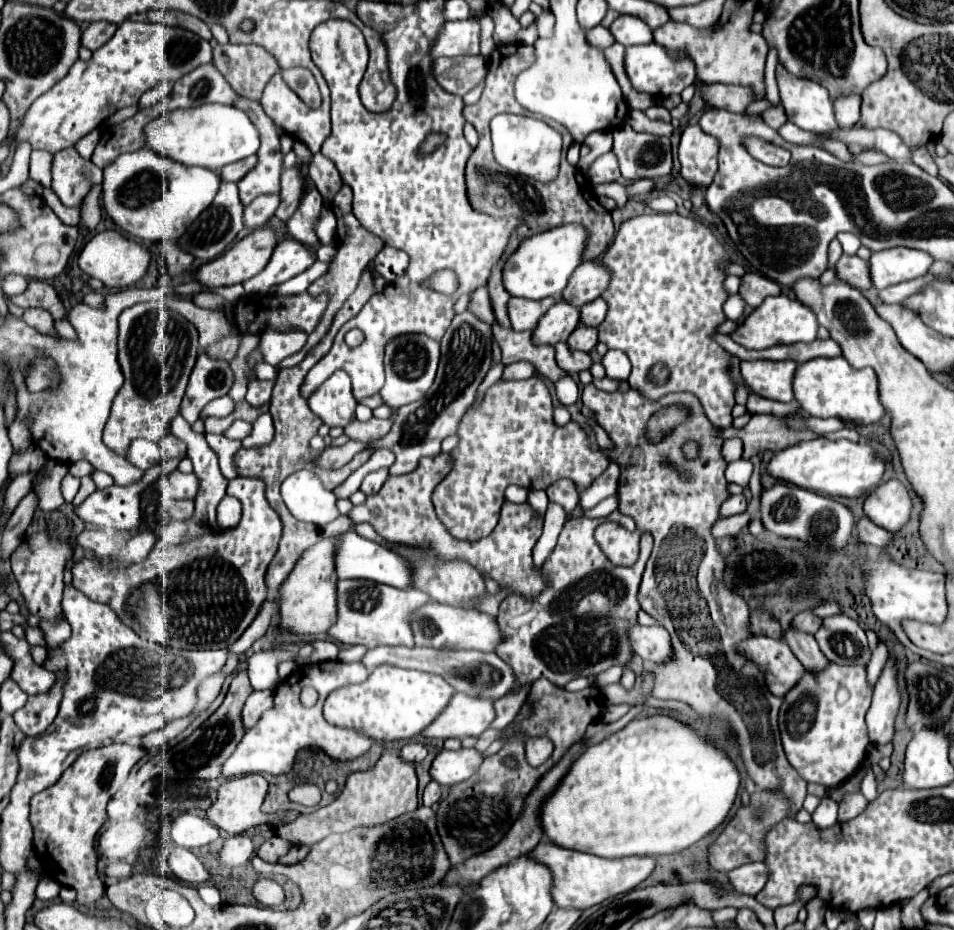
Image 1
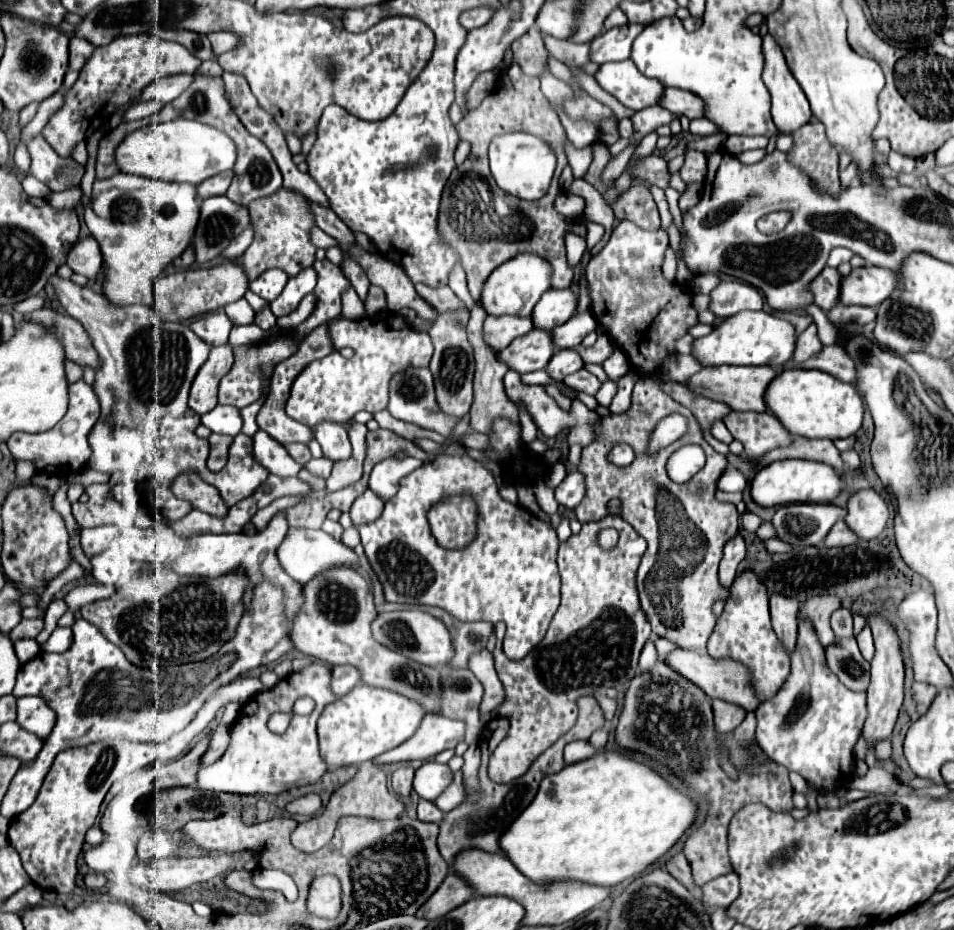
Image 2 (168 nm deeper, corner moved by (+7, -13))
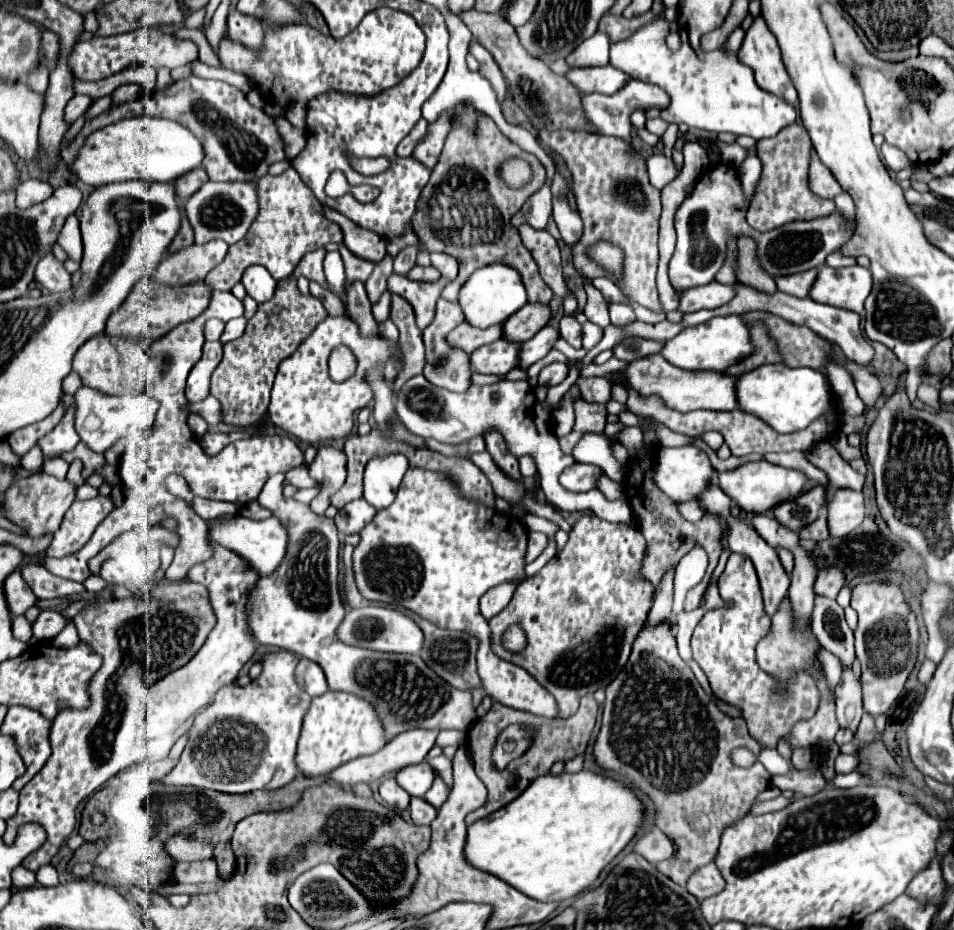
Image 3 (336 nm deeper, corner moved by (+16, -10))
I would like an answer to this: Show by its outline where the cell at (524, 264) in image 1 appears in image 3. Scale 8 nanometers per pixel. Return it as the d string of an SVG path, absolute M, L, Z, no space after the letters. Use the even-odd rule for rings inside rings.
M490 264L490 266L484 266L472 272L470 278L462 284L460 294L458 294L458 304L462 308L464 320L476 328L488 328L494 324L502 324L508 316L520 310L526 302L528 298L526 298L520 274L514 268L508 268L504 264Z

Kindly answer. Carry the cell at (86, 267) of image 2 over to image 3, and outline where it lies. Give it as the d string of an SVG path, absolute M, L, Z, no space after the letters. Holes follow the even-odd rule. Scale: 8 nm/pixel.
M70 214L60 230L58 244L66 250L68 258L80 262L82 256L82 236L80 236L80 226L78 226L78 214Z

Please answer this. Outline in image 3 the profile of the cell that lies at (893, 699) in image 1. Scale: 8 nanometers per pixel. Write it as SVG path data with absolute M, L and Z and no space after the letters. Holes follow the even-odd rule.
M868 582L852 588L852 608L858 612L856 656L862 666L862 698L864 710L872 716L888 712L892 702L900 696L918 658L920 628L916 614L906 604L902 588L894 582Z

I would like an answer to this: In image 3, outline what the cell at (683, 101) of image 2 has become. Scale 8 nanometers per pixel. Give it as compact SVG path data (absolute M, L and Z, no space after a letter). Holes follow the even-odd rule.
M628 80L628 84L624 88L620 88L618 92L614 92L610 96L592 94L592 96L584 96L582 102L584 102L584 110L586 110L588 120L598 128L600 134L604 134L604 136L618 136L618 138L626 140L626 144L633 148L630 114L634 110L648 110L648 108L654 108L654 106L668 108L670 96L660 86L654 86L654 84L648 84L648 82L640 82L640 80Z

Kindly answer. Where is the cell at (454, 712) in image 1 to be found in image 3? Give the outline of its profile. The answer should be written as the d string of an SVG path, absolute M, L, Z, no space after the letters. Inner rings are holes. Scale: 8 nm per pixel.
M416 728L416 730L402 732L402 734L398 734L392 742L388 742L384 748L380 748L378 752L374 752L372 756L364 756L364 758L360 758L360 760L352 760L352 762L348 762L348 764L344 764L344 766L328 772L328 774L326 774L326 776L328 776L328 782L334 782L336 786L342 786L342 788L356 786L356 784L360 784L360 782L372 784L372 782L384 778L386 774L398 772L398 770L404 768L404 766L420 764L420 762L426 758L428 750L434 746L436 736L438 736L438 730L424 730L424 728L422 728L422 730Z

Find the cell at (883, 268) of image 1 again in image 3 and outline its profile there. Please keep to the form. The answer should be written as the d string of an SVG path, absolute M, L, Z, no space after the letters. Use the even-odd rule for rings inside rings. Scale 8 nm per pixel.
M822 266L818 268L816 282L810 288L810 298L836 306L846 308L850 312L862 314L864 312L864 300L868 298L872 290L872 274L868 268L862 266L850 266L850 268L830 268Z

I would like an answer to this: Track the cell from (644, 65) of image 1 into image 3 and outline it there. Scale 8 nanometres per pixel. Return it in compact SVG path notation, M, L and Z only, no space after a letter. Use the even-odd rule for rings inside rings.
M610 64L598 66L598 68L572 68L566 74L566 78L582 94L618 92L628 82L628 76L624 76L624 72L618 72L618 68L614 68Z

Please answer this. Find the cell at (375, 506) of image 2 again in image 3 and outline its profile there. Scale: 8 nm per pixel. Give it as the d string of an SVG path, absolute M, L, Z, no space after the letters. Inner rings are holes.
M364 498L348 502L344 508L338 510L334 522L338 526L338 532L342 534L358 534L360 528L364 528L372 518L376 516L376 508L372 508Z

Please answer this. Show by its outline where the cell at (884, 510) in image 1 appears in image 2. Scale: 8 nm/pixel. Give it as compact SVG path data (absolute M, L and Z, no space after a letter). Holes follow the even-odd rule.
M873 489L857 491L847 503L845 523L857 531L861 539L877 539L889 521L889 507L885 499Z

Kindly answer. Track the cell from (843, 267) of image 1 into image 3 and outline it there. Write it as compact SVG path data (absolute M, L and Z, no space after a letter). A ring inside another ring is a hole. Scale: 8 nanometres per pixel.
M808 270L808 272L800 272L800 274L792 274L792 276L776 276L774 280L782 292L804 298L804 296L808 296L808 290L812 288L812 284L816 280L816 272L818 270Z

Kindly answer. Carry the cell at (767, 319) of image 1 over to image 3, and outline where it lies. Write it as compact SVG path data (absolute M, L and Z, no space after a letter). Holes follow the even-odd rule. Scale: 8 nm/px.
M736 314L732 316L716 316L704 324L688 326L678 336L668 340L660 352L672 366L682 370L714 370L722 372L728 366L740 362L744 356L752 354L750 330L744 320Z

